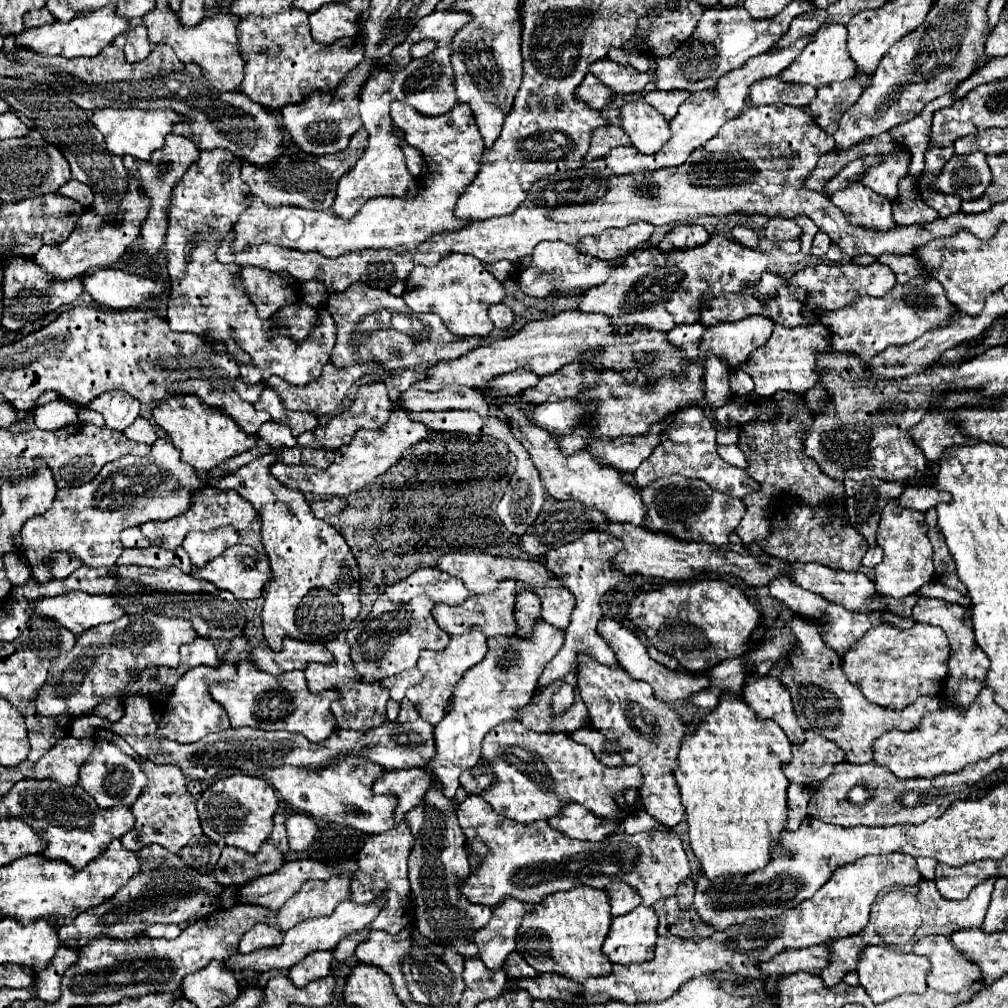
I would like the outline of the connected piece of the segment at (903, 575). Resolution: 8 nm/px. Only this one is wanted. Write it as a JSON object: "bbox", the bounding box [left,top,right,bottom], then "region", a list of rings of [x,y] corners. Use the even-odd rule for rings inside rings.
{"bbox":[874,500,934,598],"region":[[[892,500],[890,504],[886,504],[886,508],[882,512],[876,538],[884,550],[884,560],[874,568],[874,574],[876,574],[874,584],[882,596],[904,598],[904,596],[918,592],[924,584],[928,584],[932,580],[932,574],[934,574],[932,544],[926,536],[924,514],[906,510],[902,506],[898,506],[896,500]]]}

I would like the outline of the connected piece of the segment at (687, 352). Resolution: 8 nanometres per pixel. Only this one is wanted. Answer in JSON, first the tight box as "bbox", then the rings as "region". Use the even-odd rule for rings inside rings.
{"bbox":[666,322,706,356],"region":[[[696,322],[696,324],[676,326],[670,332],[666,332],[666,336],[670,344],[676,344],[684,352],[684,356],[698,356],[696,346],[700,346],[700,336],[704,336],[704,332],[706,332],[706,326]]]}

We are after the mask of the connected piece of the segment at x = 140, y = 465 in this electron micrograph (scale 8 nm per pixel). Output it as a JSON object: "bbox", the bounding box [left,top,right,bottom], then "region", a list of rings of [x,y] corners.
{"bbox":[20,438,206,584],"region":[[[158,438],[152,444],[152,450],[148,456],[124,456],[120,460],[108,462],[100,474],[82,486],[76,488],[64,488],[56,492],[54,504],[44,516],[32,516],[26,520],[22,532],[20,532],[20,552],[28,558],[30,568],[32,568],[32,578],[38,584],[50,582],[52,580],[52,566],[46,562],[50,554],[54,552],[68,552],[76,556],[82,564],[86,566],[112,566],[116,564],[116,558],[122,552],[122,542],[120,542],[120,532],[128,526],[140,526],[150,520],[168,520],[178,514],[182,514],[188,506],[190,500],[186,500],[188,492],[186,488],[190,486],[204,486],[206,480],[196,478],[194,468],[184,464],[180,460],[180,452],[164,438]]]}

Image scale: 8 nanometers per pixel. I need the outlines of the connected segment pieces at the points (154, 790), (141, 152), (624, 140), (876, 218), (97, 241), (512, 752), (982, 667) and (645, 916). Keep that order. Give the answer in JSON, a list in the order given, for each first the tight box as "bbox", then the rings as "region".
[{"bbox":[96,728,202,852],"region":[[[96,728],[96,738],[100,740],[108,740],[108,742],[114,742],[122,752],[134,756],[138,762],[140,762],[140,768],[142,772],[148,776],[148,786],[144,786],[144,792],[138,796],[136,804],[130,808],[132,814],[136,816],[136,824],[132,828],[132,832],[126,832],[120,842],[124,844],[124,848],[128,850],[138,850],[138,848],[144,848],[148,844],[160,844],[160,846],[166,846],[170,848],[172,852],[178,852],[182,846],[186,846],[194,836],[200,836],[202,834],[202,828],[200,828],[200,820],[198,820],[198,814],[196,814],[196,802],[188,796],[188,790],[186,790],[186,778],[184,774],[180,772],[180,768],[176,766],[156,766],[152,764],[150,760],[142,760],[128,744],[122,736],[114,734],[112,730],[106,730],[106,728]]]},{"bbox":[92,108,182,160],"region":[[[104,108],[104,110],[96,110],[92,116],[92,124],[96,126],[98,132],[102,132],[108,152],[116,156],[130,154],[138,160],[148,160],[154,150],[162,148],[164,136],[170,134],[170,126],[180,120],[182,116],[172,110],[134,110],[134,108],[124,108],[124,110]]]},{"bbox":[582,126,630,166],"region":[[[616,126],[598,128],[592,134],[592,144],[588,148],[588,156],[584,158],[582,166],[586,166],[588,162],[594,162],[594,160],[606,156],[614,146],[622,146],[622,144],[630,144],[630,140],[628,140],[628,136],[620,128],[616,128]]]},{"bbox":[830,182,896,232],"region":[[[862,182],[850,184],[848,188],[834,192],[830,200],[844,212],[844,216],[848,216],[850,224],[862,228],[876,228],[884,232],[896,228],[890,200],[886,196],[872,192]]]},{"bbox":[34,176,148,280],"region":[[[128,176],[130,186],[128,192],[120,204],[120,220],[104,220],[96,216],[92,210],[86,210],[86,214],[78,220],[74,232],[66,242],[60,246],[44,246],[34,256],[34,262],[44,268],[52,280],[70,280],[72,276],[86,274],[92,268],[106,268],[120,260],[128,248],[132,248],[138,242],[140,236],[140,224],[144,222],[144,216],[148,214],[148,198],[140,194],[140,186],[134,176]]]},{"bbox":[478,720,642,822],"region":[[[510,720],[498,724],[482,742],[482,768],[494,774],[494,782],[488,790],[478,792],[482,800],[488,800],[496,812],[518,822],[534,822],[556,816],[570,800],[586,806],[602,818],[628,818],[634,808],[624,802],[622,790],[628,786],[640,788],[642,774],[636,766],[608,768],[594,758],[588,746],[574,742],[562,732],[532,732],[522,722]]]},{"bbox":[914,598,988,706],"region":[[[920,598],[914,606],[914,616],[916,622],[926,622],[932,626],[940,626],[948,640],[950,640],[950,664],[948,664],[948,676],[944,682],[944,690],[942,696],[948,702],[960,704],[960,706],[968,706],[980,692],[980,688],[984,686],[984,676],[988,674],[988,658],[984,656],[984,652],[980,652],[980,648],[976,646],[976,640],[972,636],[972,624],[966,620],[966,610],[958,604],[950,604],[946,600],[936,600],[936,598]]]},{"bbox":[602,906,656,964],"region":[[[638,906],[624,916],[612,918],[602,950],[616,964],[650,960],[656,944],[656,926],[656,912],[648,906]]]}]

